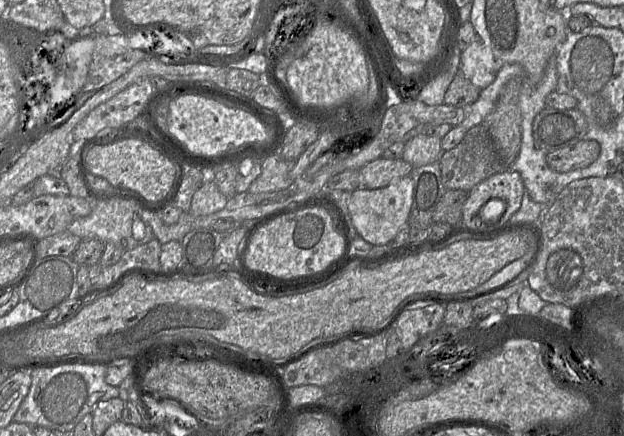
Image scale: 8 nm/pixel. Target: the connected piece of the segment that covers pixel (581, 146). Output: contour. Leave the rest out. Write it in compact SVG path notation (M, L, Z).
M583 139L549 152L546 155L546 162L553 171L559 173L574 171L586 168L596 161L600 150L600 144L597 141Z

